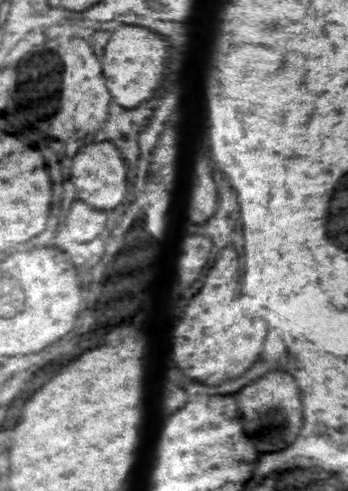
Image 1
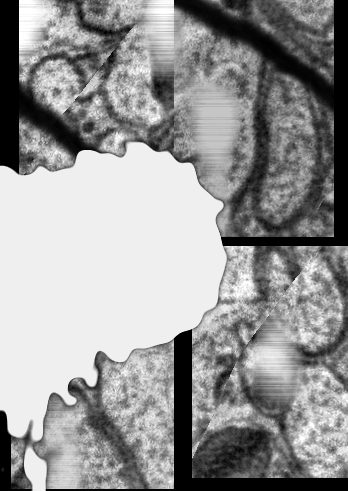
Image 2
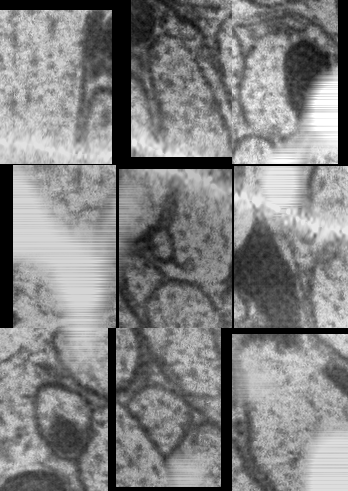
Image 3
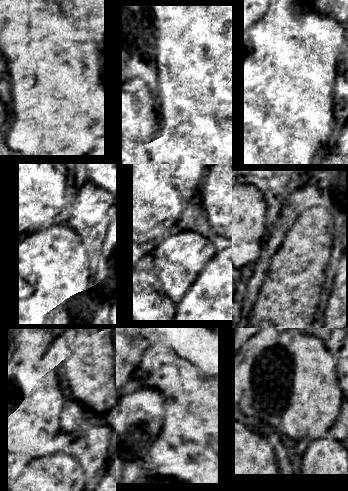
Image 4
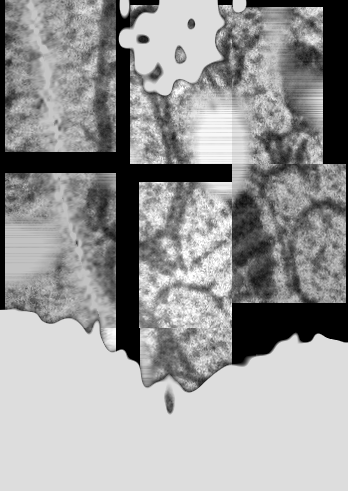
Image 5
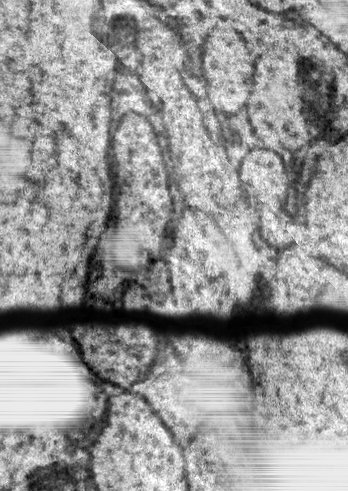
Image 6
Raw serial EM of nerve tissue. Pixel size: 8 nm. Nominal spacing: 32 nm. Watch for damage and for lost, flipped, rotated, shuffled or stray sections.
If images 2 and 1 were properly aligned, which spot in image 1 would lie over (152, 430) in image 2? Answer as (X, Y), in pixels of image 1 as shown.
(90, 475)

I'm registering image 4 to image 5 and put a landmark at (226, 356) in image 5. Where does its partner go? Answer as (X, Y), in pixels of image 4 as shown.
(138, 214)

